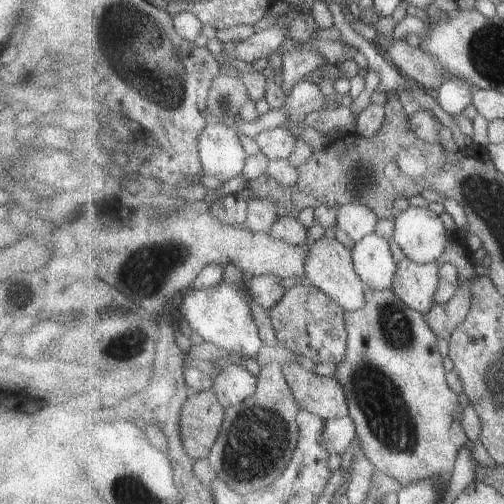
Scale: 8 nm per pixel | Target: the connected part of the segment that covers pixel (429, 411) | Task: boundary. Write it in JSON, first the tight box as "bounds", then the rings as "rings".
{"bounds":[336,288,467,500],"rings":[[[368,288],[366,306],[347,312],[347,331],[347,354],[336,368],[336,376],[346,388],[350,415],[366,455],[379,471],[396,478],[400,489],[433,477],[441,479],[446,484],[442,491],[443,500],[459,451],[467,444],[467,434],[461,428],[464,408],[459,404],[457,394],[447,386],[447,370],[437,348],[438,336],[427,324],[425,315],[411,310],[392,288]]]}

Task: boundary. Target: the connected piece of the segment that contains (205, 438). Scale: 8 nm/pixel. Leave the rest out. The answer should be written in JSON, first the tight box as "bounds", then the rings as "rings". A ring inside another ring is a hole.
{"bounds":[180,390,226,460],"rings":[[[213,390],[187,398],[181,410],[180,427],[186,453],[195,460],[206,459],[222,433],[226,409]]]}

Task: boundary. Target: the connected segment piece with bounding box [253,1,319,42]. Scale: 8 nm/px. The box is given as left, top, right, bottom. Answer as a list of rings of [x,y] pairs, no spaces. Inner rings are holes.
[[[310,1],[301,5],[303,7],[302,11],[299,10],[301,7],[299,5],[285,3],[291,8],[286,14],[277,18],[266,16],[262,21],[257,22],[253,26],[253,30],[259,32],[259,30],[266,30],[271,26],[275,26],[275,24],[281,24],[281,26],[287,26],[289,28],[289,32],[287,32],[289,39],[299,42],[307,42],[307,40],[314,39],[319,26],[317,26],[317,22],[311,16]]]

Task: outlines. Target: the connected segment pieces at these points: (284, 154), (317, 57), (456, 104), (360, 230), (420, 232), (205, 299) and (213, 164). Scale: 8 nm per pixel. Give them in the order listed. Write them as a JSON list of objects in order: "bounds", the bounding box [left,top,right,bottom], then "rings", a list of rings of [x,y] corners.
[{"bounds":[254,126,297,159],"rings":[[[280,126],[274,130],[264,130],[254,136],[254,141],[261,151],[261,157],[272,159],[289,158],[297,146],[297,137]]]},{"bounds":[281,50,327,97],"rings":[[[289,50],[282,56],[281,80],[282,90],[287,97],[289,92],[304,79],[309,72],[318,70],[327,63],[327,59],[319,52],[309,50]]]},{"bounds":[437,78,474,115],"rings":[[[453,78],[439,88],[437,103],[449,115],[459,115],[473,102],[474,88],[465,80]]]},{"bounds":[336,204,379,243],"rings":[[[347,204],[339,210],[336,229],[345,232],[356,243],[374,233],[379,219],[379,216],[369,206]]]},{"bounds":[393,206,451,264],"rings":[[[415,206],[396,218],[393,237],[403,248],[406,258],[418,264],[437,263],[451,239],[439,214]]]},{"bounds":[180,276,265,358],"rings":[[[243,276],[243,288],[237,284],[223,281],[217,286],[205,288],[205,290],[189,289],[182,298],[180,313],[186,319],[191,330],[206,342],[227,352],[233,351],[240,356],[255,358],[265,342],[259,336],[259,326],[257,326],[253,310],[251,310],[249,298],[252,296],[247,290],[246,280],[247,278]]]},{"bounds":[198,119,249,183],"rings":[[[220,119],[209,122],[198,142],[205,175],[221,183],[242,176],[249,157],[237,133],[233,122],[222,122]]]}]

